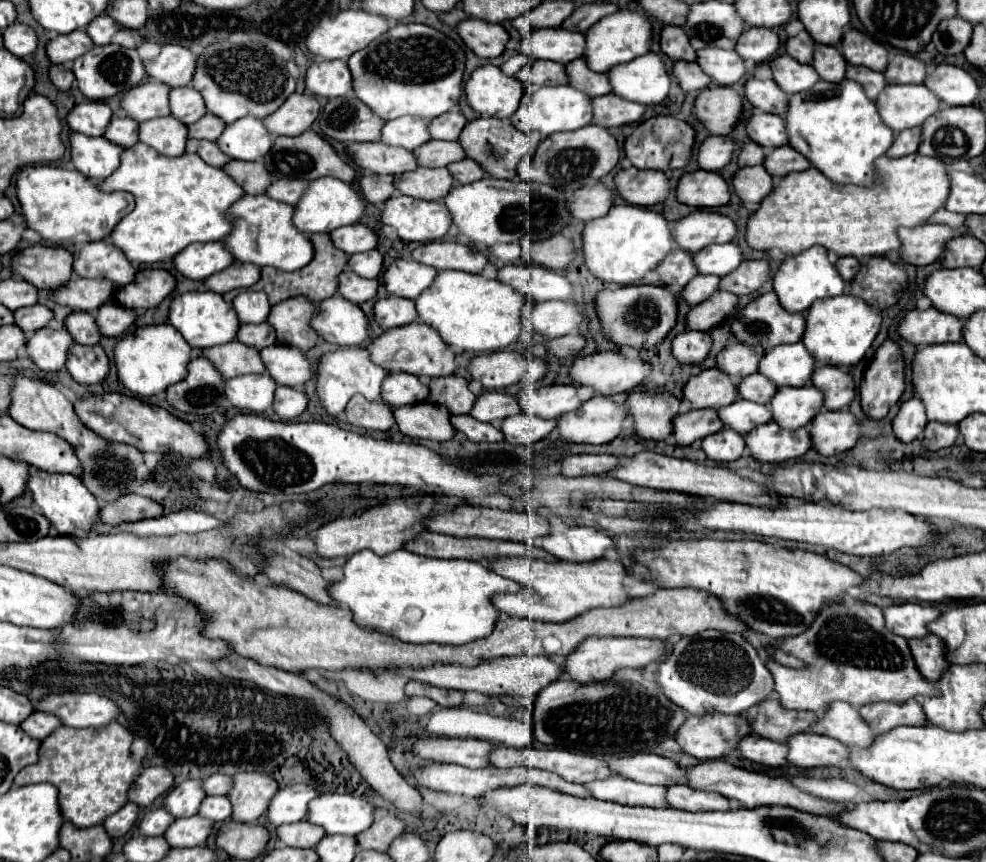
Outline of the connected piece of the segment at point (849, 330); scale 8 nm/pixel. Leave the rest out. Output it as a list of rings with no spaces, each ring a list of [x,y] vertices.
[[[850,294],[822,298],[820,302],[814,302],[814,306],[810,306],[806,312],[806,330],[802,342],[818,362],[826,362],[830,366],[854,366],[872,346],[880,324],[880,314],[866,302],[860,302],[860,298],[852,298]]]

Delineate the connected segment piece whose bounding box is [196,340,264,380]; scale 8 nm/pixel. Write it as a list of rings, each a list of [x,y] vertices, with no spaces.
[[[238,340],[220,344],[220,346],[212,346],[212,348],[204,348],[204,350],[198,350],[196,354],[210,360],[224,380],[242,376],[242,374],[264,372],[264,364],[260,362],[258,350],[252,350]]]

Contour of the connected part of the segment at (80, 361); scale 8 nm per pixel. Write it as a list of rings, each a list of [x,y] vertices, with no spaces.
[[[72,344],[70,352],[68,352],[66,368],[76,382],[96,384],[108,376],[110,362],[100,344],[96,344],[96,346]]]

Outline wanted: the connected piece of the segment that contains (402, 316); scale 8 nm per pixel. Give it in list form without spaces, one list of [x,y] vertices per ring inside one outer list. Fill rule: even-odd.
[[[386,296],[374,302],[374,320],[384,328],[396,328],[404,326],[416,320],[416,310],[414,302],[408,298],[398,298],[398,296]]]

